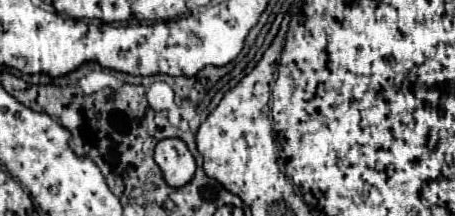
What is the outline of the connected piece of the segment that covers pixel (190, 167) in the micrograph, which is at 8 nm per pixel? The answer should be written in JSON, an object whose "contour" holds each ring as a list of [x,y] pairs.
{"contour":[[[167,138],[155,146],[155,160],[169,186],[181,188],[195,176],[195,158],[183,140]]]}

